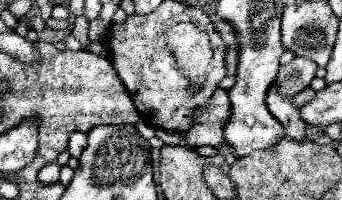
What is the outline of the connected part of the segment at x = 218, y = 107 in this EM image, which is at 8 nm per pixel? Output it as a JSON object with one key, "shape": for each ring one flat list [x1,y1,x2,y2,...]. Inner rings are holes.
{"shape":[[217,89,215,95,211,97,211,103,207,107,201,107,201,111,195,113,195,127,191,127,189,135,171,135,163,133,157,129,157,137,163,143,171,145,185,145,185,147,201,147,201,145,211,145,211,147,221,147,225,145,223,139,223,129,231,117,231,99,229,99,229,89]]}

